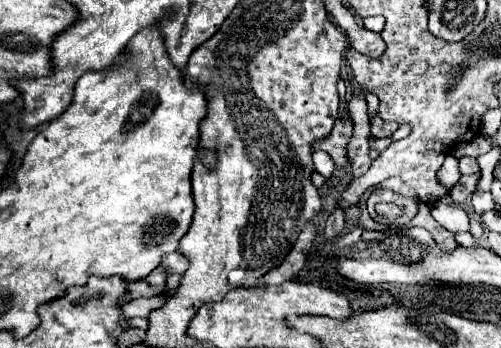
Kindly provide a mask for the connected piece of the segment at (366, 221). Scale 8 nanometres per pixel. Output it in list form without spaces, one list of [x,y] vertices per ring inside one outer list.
[[[369,190],[365,192],[365,196],[361,198],[361,204],[359,204],[359,208],[361,208],[361,218],[359,218],[359,224],[363,226],[363,228],[371,228],[371,230],[375,230],[375,228],[379,228],[379,224],[369,216],[369,212],[367,212],[367,206],[365,206],[365,200],[369,198]]]

